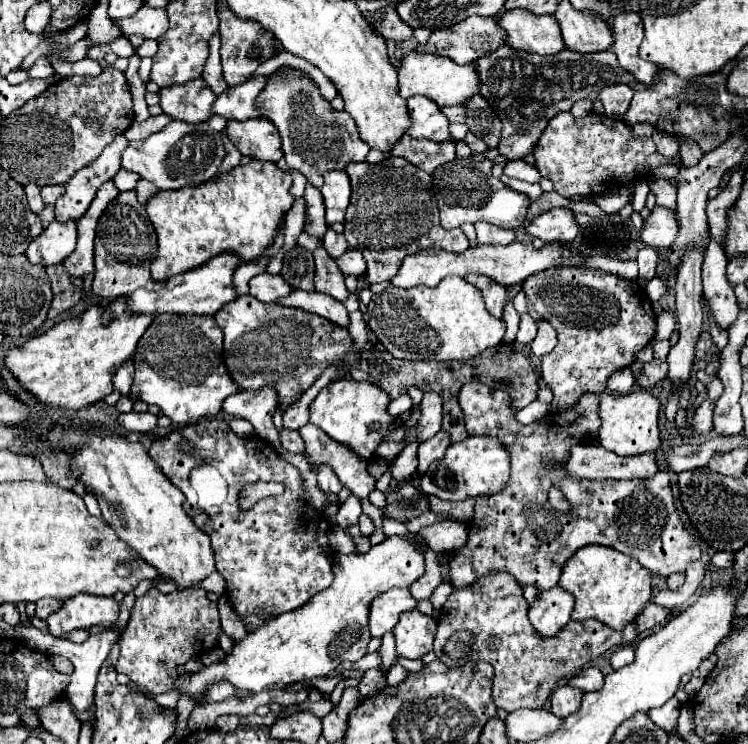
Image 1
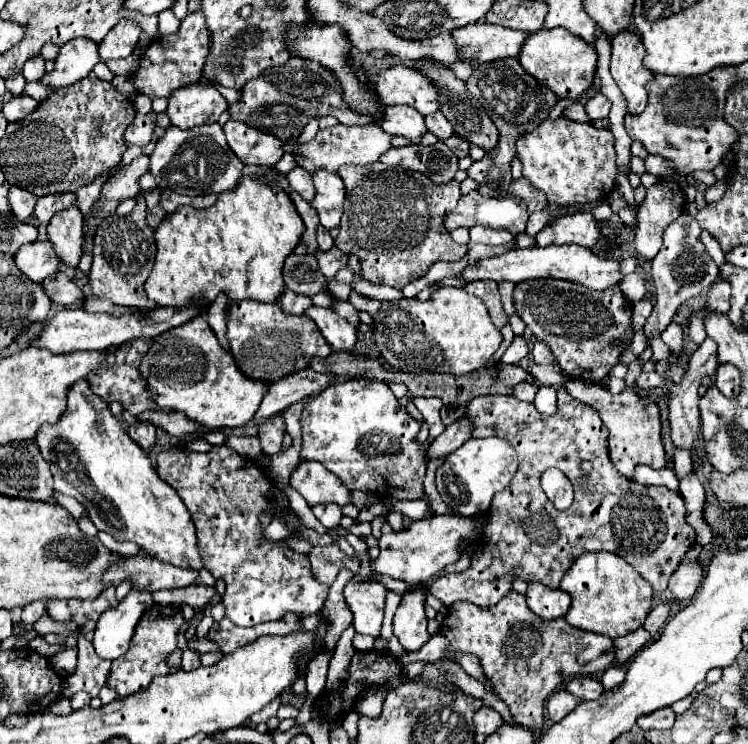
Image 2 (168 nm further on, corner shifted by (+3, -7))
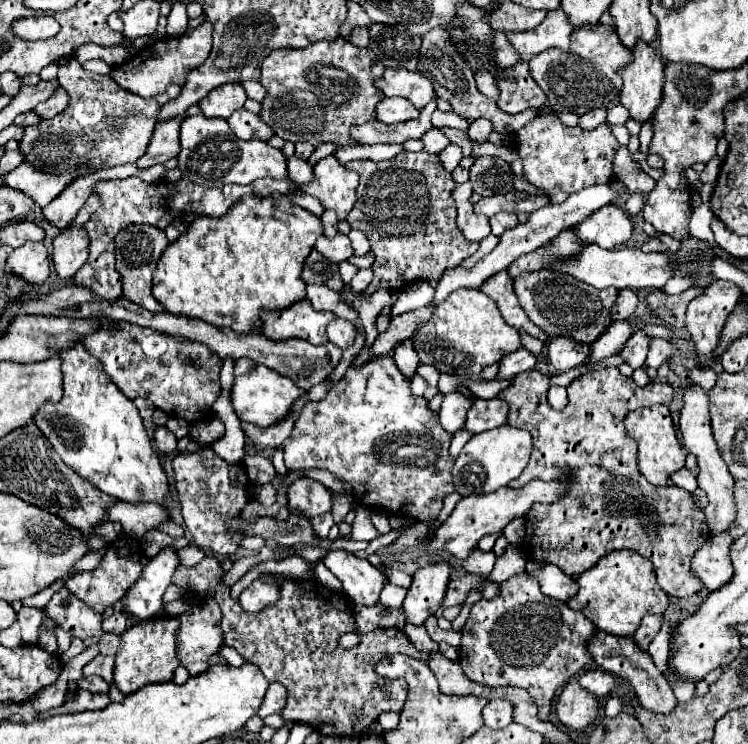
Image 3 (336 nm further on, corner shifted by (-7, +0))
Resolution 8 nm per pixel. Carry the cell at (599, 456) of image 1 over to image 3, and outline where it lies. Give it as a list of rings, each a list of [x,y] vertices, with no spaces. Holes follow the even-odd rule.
[[[680,468],[676,470],[674,474],[670,474],[670,482],[688,490],[688,492],[694,492],[698,488],[696,484],[696,472],[694,470],[686,470],[686,468]]]

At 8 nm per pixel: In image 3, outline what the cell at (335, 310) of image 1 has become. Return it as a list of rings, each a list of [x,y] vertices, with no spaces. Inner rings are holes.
[[[334,318],[330,324],[328,324],[328,340],[332,344],[336,344],[338,348],[348,348],[354,338],[358,334],[358,328],[354,322],[348,322],[344,318]]]

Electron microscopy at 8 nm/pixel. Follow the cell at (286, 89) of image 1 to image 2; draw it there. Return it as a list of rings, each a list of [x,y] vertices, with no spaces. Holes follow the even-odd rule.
[[[376,123],[374,125],[364,125],[364,127],[334,125],[334,127],[328,127],[324,131],[318,131],[318,135],[310,143],[298,147],[294,153],[296,153],[298,167],[306,169],[308,173],[314,173],[318,169],[328,169],[328,171],[334,173],[344,163],[366,165],[366,163],[378,161],[378,157],[392,147],[390,141],[392,141],[392,135],[384,133],[380,129],[380,125],[376,125]]]

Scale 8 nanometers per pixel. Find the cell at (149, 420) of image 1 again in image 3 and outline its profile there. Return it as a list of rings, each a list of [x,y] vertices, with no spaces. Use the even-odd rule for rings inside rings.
[[[156,426],[156,432],[154,432],[154,444],[160,452],[164,454],[170,454],[176,450],[176,436],[166,428],[166,426]]]

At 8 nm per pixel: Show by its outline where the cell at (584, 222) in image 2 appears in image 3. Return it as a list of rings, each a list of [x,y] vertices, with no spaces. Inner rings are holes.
[[[614,204],[598,208],[594,214],[586,216],[578,226],[572,228],[574,234],[588,244],[598,244],[600,248],[614,250],[632,236],[632,222],[626,210]]]

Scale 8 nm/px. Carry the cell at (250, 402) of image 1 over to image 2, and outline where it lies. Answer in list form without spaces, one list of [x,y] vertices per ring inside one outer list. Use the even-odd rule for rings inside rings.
[[[302,369],[302,371],[290,373],[288,377],[282,377],[280,381],[270,385],[254,419],[266,421],[266,419],[274,417],[276,413],[284,411],[288,405],[292,405],[308,395],[320,393],[336,377],[338,375],[334,375],[334,373],[314,373],[312,369]]]

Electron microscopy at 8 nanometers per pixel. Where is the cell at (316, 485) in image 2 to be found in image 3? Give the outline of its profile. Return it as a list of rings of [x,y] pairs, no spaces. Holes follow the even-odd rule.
[[[298,478],[288,488],[288,504],[296,506],[304,516],[314,518],[332,510],[332,490],[312,478]]]

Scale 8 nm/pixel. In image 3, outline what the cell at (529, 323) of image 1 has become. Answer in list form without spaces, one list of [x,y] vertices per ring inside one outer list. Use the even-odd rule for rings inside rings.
[[[518,348],[518,350],[506,354],[500,360],[500,372],[498,372],[498,376],[500,378],[514,378],[516,374],[534,368],[534,364],[536,364],[536,356],[532,352],[528,352],[526,348]]]

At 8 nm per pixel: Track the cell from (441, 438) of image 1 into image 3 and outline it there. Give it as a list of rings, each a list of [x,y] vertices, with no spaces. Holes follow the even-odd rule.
[[[498,398],[492,400],[476,400],[466,416],[464,422],[464,430],[478,434],[478,432],[486,432],[492,428],[498,428],[502,424],[506,424],[506,404]]]

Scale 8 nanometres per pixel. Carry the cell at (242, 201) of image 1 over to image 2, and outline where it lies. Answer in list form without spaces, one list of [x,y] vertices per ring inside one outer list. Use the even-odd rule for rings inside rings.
[[[244,177],[236,191],[222,193],[218,201],[208,209],[194,209],[194,207],[180,207],[176,213],[168,215],[162,225],[156,229],[156,245],[158,255],[150,277],[146,279],[144,291],[146,297],[152,299],[158,307],[184,307],[184,305],[200,305],[206,309],[210,303],[216,301],[218,293],[228,297],[228,305],[240,299],[254,299],[260,303],[274,303],[280,293],[284,293],[284,277],[282,267],[288,255],[296,249],[302,241],[304,223],[296,213],[292,201],[286,193],[278,189],[270,189],[256,177]]]

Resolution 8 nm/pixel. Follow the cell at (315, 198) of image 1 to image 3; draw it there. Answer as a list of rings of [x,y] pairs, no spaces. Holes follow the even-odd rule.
[[[288,158],[288,170],[290,170],[290,178],[296,182],[296,184],[308,184],[312,182],[314,178],[314,170],[312,170],[312,164],[308,164],[306,160],[302,158]]]

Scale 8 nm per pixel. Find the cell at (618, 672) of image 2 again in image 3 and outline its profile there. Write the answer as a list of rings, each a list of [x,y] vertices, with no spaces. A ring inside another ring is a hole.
[[[618,694],[610,696],[606,702],[606,716],[616,716],[618,712],[622,712],[622,706],[624,706],[622,696],[618,696]]]

